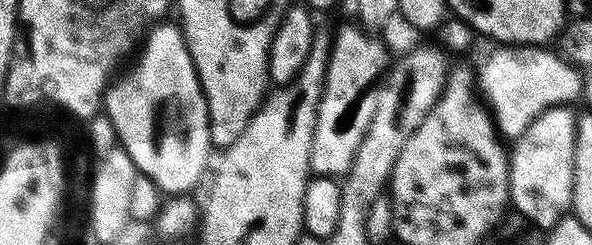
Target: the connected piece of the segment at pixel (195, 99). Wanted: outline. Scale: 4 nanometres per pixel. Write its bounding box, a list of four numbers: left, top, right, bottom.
[104,25,212,196]

